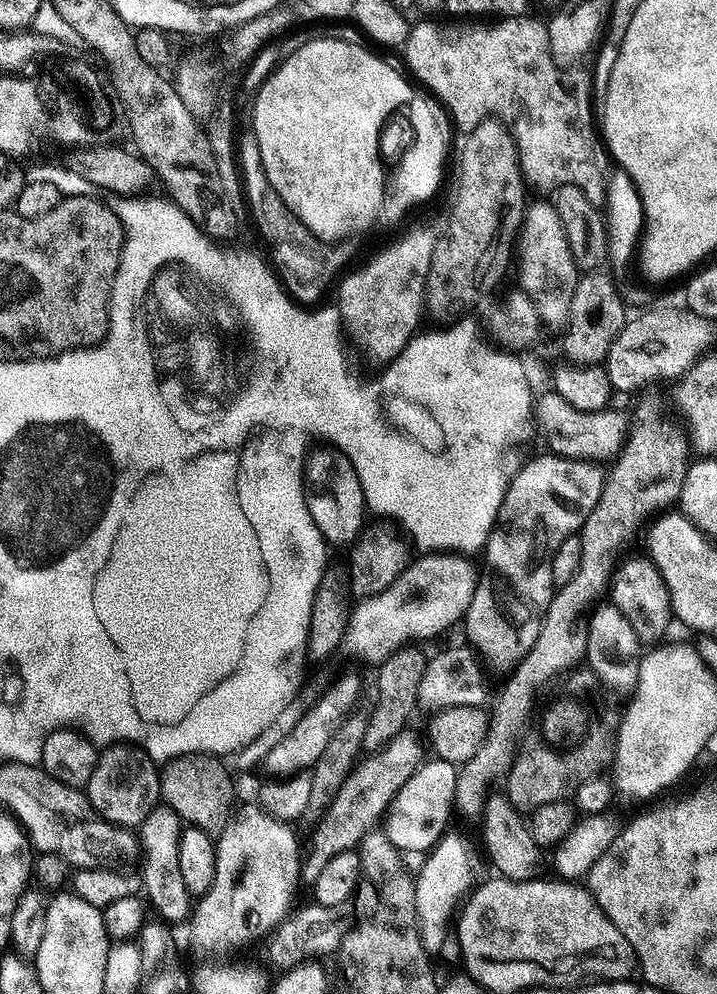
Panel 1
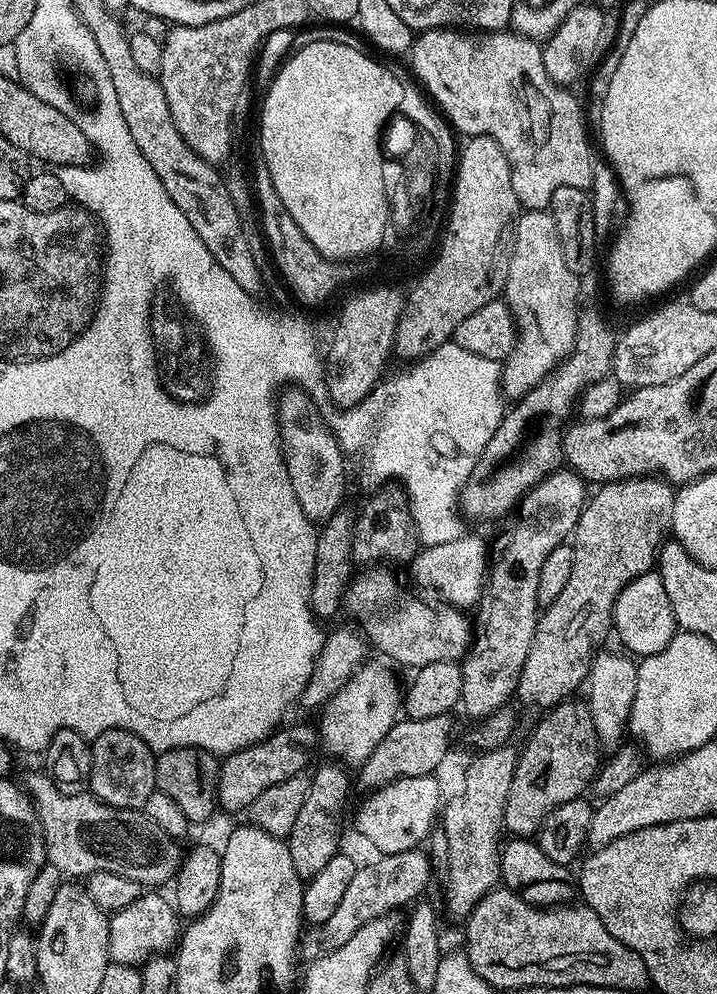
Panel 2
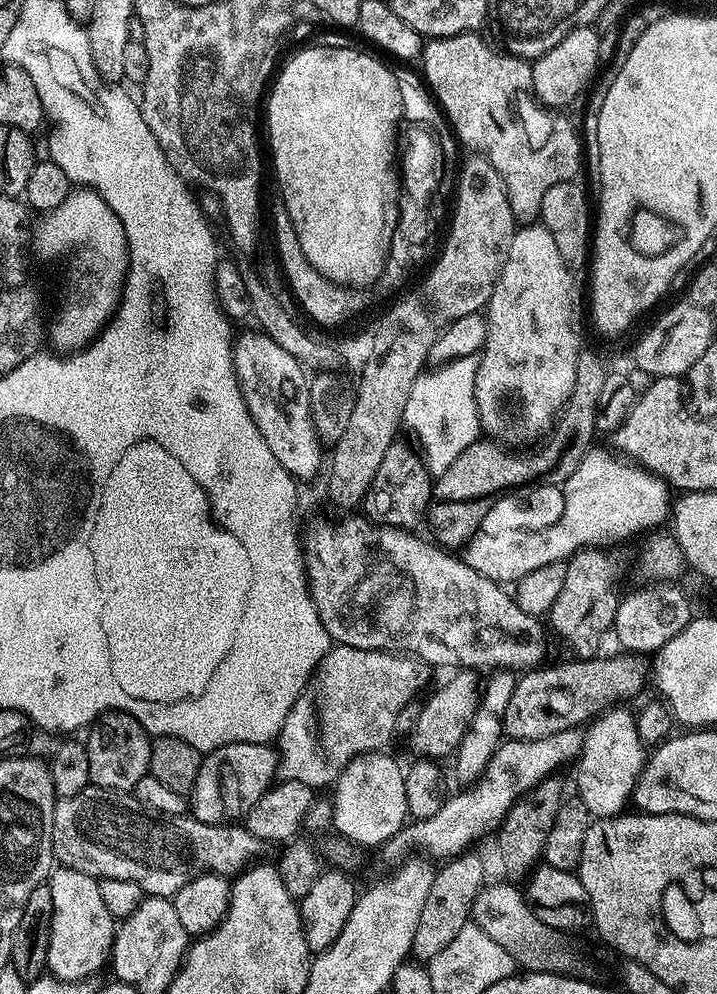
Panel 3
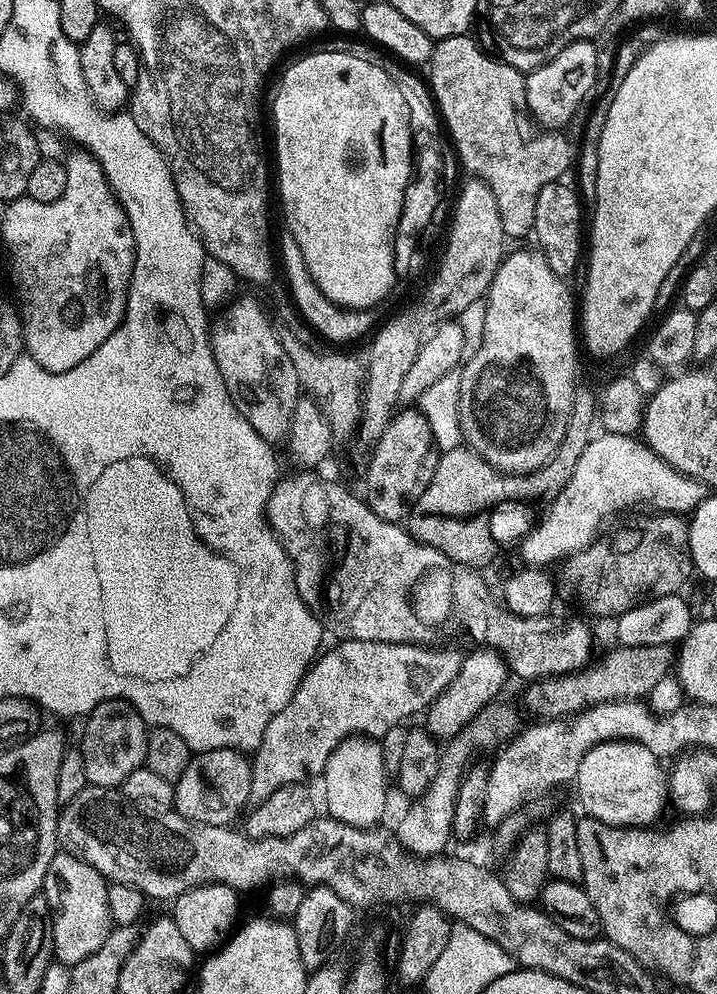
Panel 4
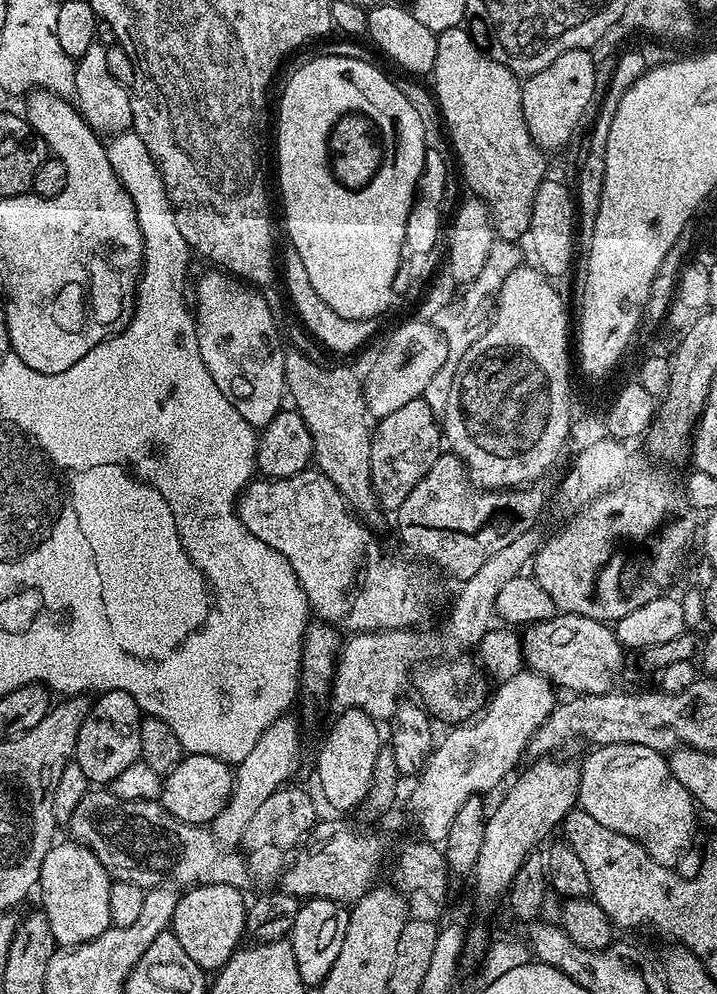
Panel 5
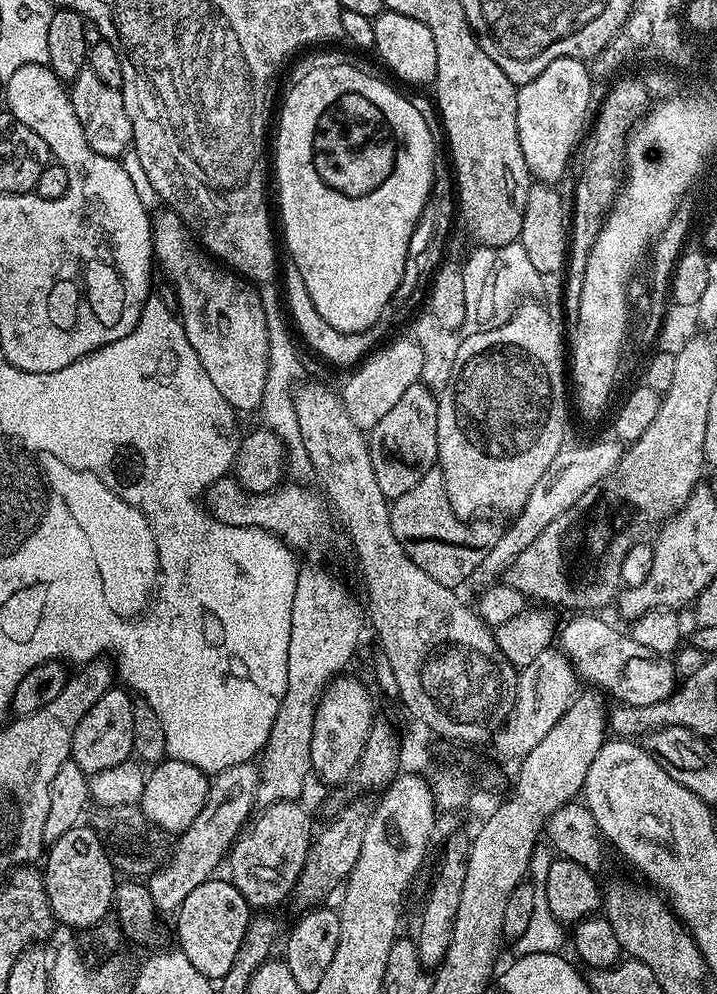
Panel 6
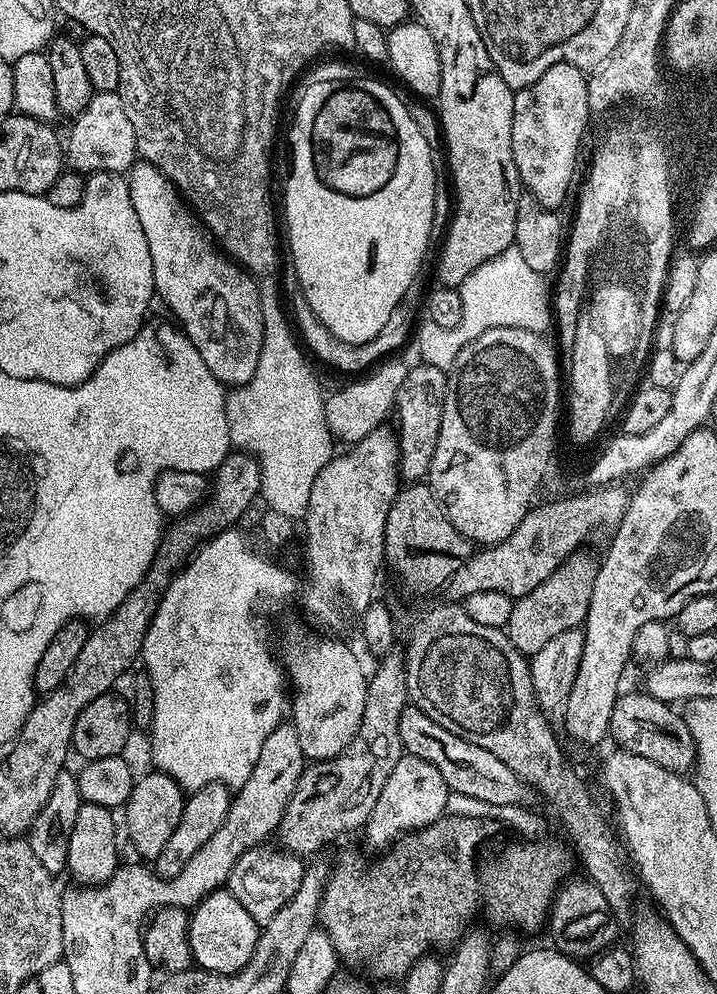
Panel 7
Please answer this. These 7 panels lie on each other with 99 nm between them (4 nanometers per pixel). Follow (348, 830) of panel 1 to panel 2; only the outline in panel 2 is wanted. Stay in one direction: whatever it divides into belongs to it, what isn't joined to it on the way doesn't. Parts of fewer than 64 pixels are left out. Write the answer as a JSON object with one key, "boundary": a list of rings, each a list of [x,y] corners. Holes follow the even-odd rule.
{"boundary":[[[445,713],[422,720],[399,719],[375,747],[373,754],[359,767],[360,780],[366,788],[377,788],[398,777],[433,775],[450,748],[452,722]]]}

